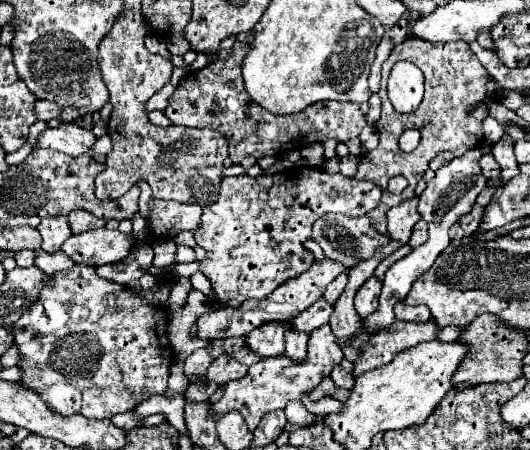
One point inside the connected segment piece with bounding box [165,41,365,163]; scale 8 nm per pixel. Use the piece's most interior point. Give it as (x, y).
(214, 97)

